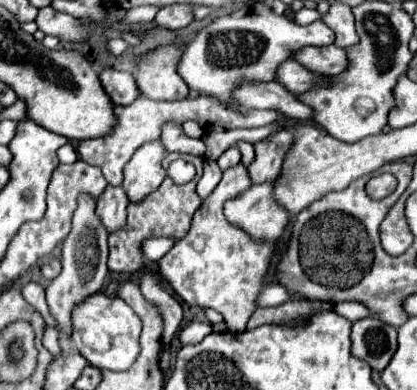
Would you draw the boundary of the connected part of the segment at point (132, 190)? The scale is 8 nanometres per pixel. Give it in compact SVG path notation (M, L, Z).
M149 143L137 149L131 161L125 165L125 179L123 189L131 203L141 203L149 193L153 193L165 179L165 171L161 161L165 157L165 149L161 143Z

